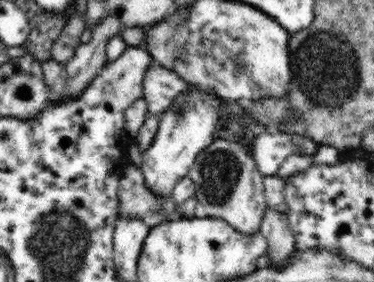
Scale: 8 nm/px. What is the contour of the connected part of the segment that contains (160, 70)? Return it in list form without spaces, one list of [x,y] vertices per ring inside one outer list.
[[[154,64],[146,69],[143,78],[143,98],[153,115],[164,112],[180,93],[188,91],[188,83],[173,70]]]

